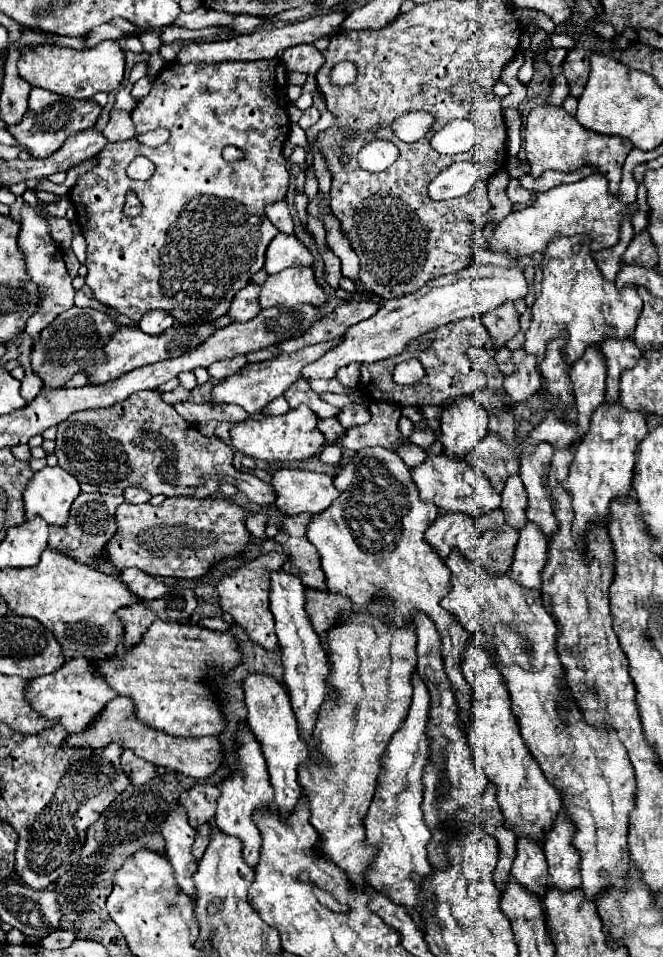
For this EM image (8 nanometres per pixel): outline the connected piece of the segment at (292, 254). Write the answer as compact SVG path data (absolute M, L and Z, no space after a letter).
M278 233L266 251L266 265L264 265L266 273L274 275L282 269L300 265L312 265L310 251L294 235Z

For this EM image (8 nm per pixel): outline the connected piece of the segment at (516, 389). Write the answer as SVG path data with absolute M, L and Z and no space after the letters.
M520 349L512 353L512 361L516 363L516 373L504 379L504 389L514 401L514 405L518 405L518 403L526 403L534 393L540 391L540 375L536 369L534 355L528 355Z

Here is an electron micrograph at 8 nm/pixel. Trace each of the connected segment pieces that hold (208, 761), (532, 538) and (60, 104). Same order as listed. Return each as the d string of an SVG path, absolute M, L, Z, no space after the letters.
M116 697L114 701L110 701L106 709L100 713L100 717L84 733L74 733L64 741L66 747L96 747L96 749L106 747L108 743L118 743L124 749L130 747L140 759L168 767L194 779L206 779L214 775L216 769L222 765L222 745L218 737L172 737L168 733L162 733L142 723L134 715L134 703L130 703L130 699L124 697Z
M526 523L520 531L520 539L514 553L514 563L510 567L510 577L526 589L540 591L542 567L546 565L548 541L534 523Z
M34 87L30 91L28 111L26 111L22 123L12 125L10 133L18 139L18 143L26 151L32 153L32 157L44 159L44 157L50 157L54 151L58 151L62 147L62 143L66 141L66 137L70 137L72 133L94 127L98 121L98 115L100 115L100 105L92 99L90 101L78 101L78 99L62 97L62 95L56 95L52 91Z

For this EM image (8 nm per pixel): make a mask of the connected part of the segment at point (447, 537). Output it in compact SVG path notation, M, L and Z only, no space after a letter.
M440 513L434 525L424 533L424 539L438 551L440 559L446 561L452 549L460 551L460 555L468 555L474 549L474 533L476 521L472 517L462 513Z

